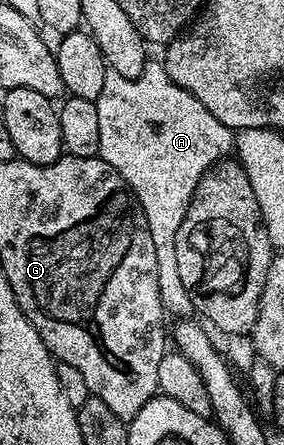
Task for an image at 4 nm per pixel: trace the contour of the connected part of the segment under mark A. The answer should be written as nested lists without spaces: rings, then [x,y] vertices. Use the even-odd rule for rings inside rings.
[[[149,64],[142,76],[137,78],[127,78],[109,69],[106,80],[102,83],[102,92],[96,97],[95,103],[98,108],[99,157],[110,164],[110,168],[114,168],[118,176],[122,176],[146,216],[150,237],[154,240],[154,252],[158,256],[158,292],[165,311],[169,315],[191,315],[193,309],[190,292],[178,276],[178,248],[174,248],[174,240],[178,236],[178,228],[182,228],[182,220],[204,175],[217,162],[227,159],[233,153],[234,132],[226,128],[222,120],[217,120],[202,105],[202,100],[190,96],[186,88],[174,84],[163,64]]]

